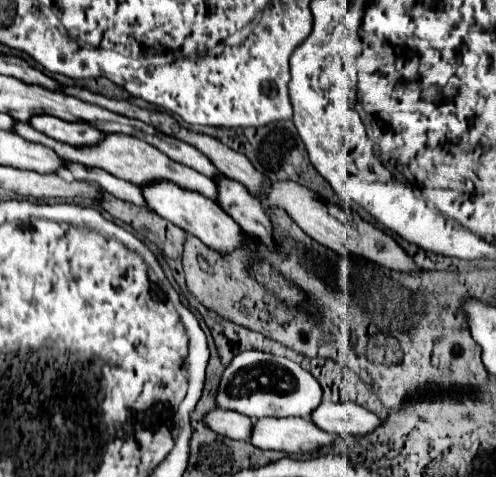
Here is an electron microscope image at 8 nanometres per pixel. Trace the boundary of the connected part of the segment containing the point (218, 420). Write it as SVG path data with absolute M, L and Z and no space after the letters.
M219 408L205 414L203 422L207 422L207 428L211 428L213 432L219 432L221 436L227 436L231 440L249 440L251 426L253 426L251 418L239 412L219 410Z

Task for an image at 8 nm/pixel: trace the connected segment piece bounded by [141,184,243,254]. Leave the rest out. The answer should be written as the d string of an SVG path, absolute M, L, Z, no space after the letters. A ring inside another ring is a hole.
M151 184L151 188L141 188L141 192L149 210L173 222L175 226L183 228L185 232L197 236L201 242L205 242L209 248L221 254L231 252L243 242L241 228L213 200L207 200L207 196L199 196L197 192L187 192L187 188L179 188L177 184Z

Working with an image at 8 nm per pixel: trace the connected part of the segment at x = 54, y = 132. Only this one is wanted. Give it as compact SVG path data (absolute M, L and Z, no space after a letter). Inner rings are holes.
M49 114L31 116L29 124L35 130L47 134L49 138L55 138L55 140L71 144L71 146L91 146L103 138L103 132L99 132L97 128L91 128L85 122L65 122L55 116L49 116Z

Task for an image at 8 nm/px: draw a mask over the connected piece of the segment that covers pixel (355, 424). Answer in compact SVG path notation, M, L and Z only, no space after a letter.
M321 402L311 414L311 422L323 432L337 434L369 434L379 426L379 418L355 402L327 404Z

